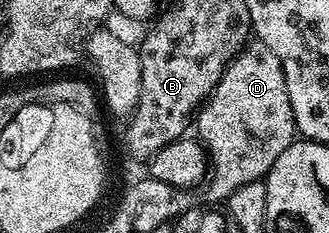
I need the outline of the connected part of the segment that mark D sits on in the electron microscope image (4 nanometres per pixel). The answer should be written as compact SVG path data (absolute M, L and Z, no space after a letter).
M258 40L248 41L228 65L217 88L199 107L193 122L209 159L207 194L212 203L227 199L241 184L266 179L277 156L296 141L297 131L281 60Z

